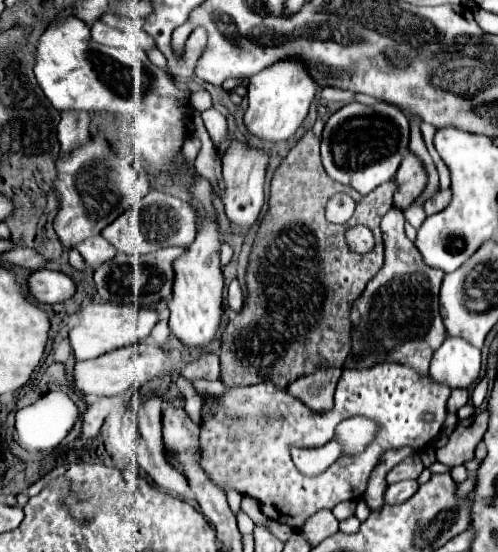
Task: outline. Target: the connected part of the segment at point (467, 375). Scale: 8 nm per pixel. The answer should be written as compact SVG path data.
M446 337L442 347L434 353L430 375L436 381L454 387L468 387L480 375L480 349L462 337Z

